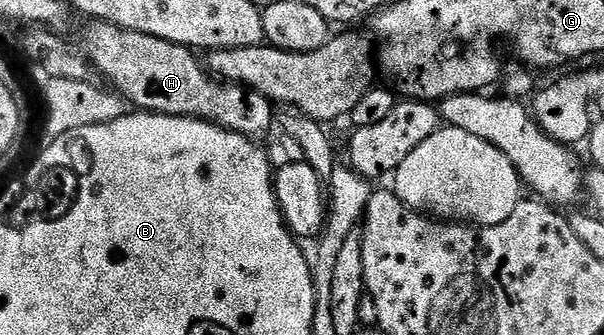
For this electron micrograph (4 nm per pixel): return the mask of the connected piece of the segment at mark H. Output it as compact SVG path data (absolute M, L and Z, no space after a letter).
M104 23L90 24L89 34L85 37L83 52L89 58L90 63L101 72L102 78L114 90L124 97L126 102L133 101L138 110L147 113L166 113L176 117L194 117L200 121L210 121L212 125L218 125L228 129L230 133L238 133L244 137L265 139L269 128L275 125L275 105L260 93L246 85L238 85L236 81L222 81L210 73L194 50L185 45L173 45L151 35L142 33L129 33L126 29L120 29L118 25Z

